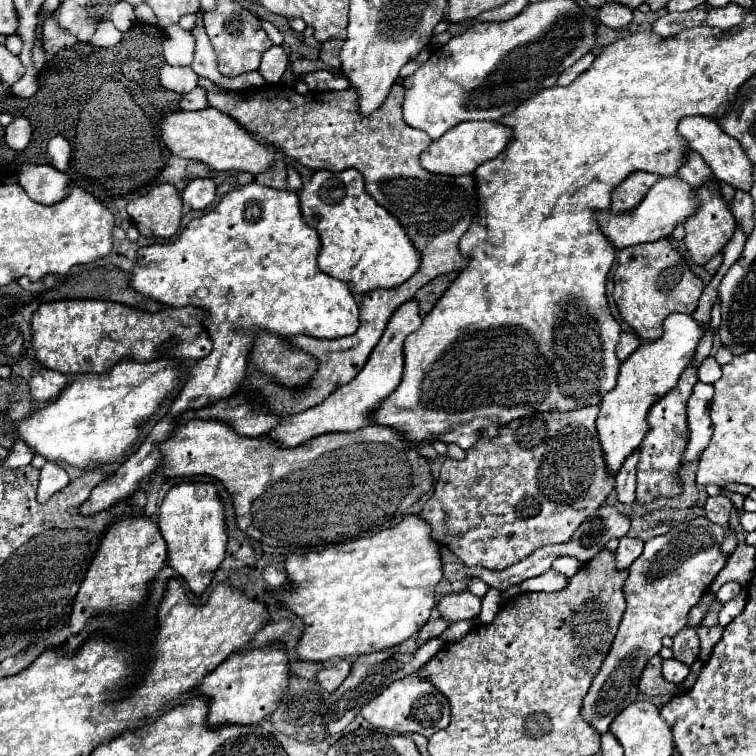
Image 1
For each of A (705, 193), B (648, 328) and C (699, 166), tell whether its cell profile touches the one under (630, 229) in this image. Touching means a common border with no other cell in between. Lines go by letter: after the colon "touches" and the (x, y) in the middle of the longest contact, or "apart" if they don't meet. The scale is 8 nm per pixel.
A: touches (695, 204)
B: touches (645, 242)
C: touches (684, 180)

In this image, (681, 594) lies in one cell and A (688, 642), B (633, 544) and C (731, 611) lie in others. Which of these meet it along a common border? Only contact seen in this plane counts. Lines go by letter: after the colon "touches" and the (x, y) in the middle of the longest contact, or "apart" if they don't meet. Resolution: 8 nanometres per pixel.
A: touches (679, 630)
B: touches (638, 555)
C: apart

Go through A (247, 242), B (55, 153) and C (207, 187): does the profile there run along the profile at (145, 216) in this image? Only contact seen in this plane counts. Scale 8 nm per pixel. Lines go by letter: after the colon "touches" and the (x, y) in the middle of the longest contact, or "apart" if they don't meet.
A: touches (168, 240)
B: apart
C: touches (182, 200)

